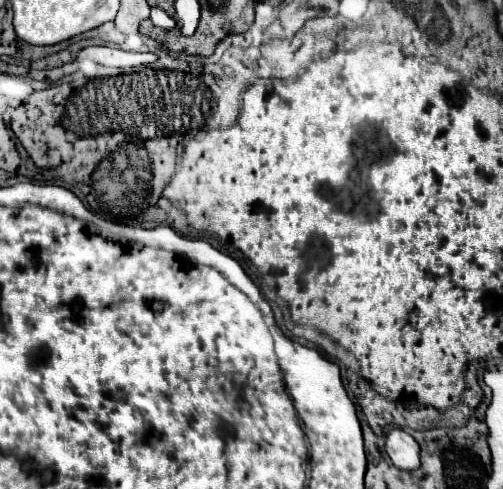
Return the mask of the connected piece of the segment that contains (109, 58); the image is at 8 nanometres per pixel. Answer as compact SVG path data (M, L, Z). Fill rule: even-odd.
M88 46L78 52L80 58L90 58L102 66L114 66L114 68L130 68L130 66L142 66L152 64L156 60L156 54L138 54L138 52L124 52L116 46Z

